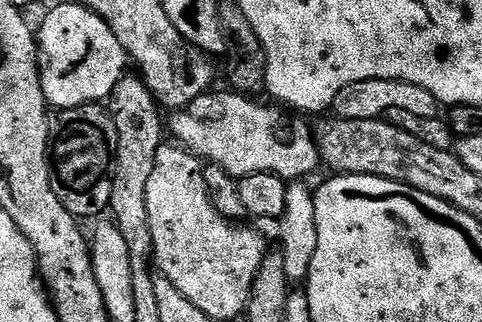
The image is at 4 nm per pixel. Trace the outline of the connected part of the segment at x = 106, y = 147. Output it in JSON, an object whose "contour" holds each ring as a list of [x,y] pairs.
{"contour":[[[99,103],[83,104],[55,113],[50,124],[50,175],[54,194],[72,216],[96,216],[110,202],[110,169],[114,155],[110,143],[110,116]]]}

